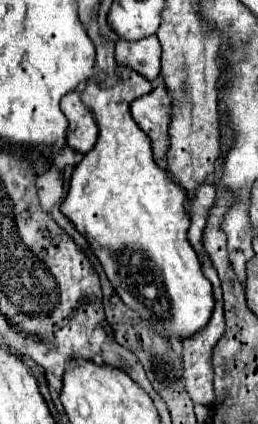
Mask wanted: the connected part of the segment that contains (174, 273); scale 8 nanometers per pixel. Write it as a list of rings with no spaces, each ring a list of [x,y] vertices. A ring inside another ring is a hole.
[[[119,66],[119,74],[123,74],[123,82],[111,88],[99,88],[95,82],[89,82],[83,92],[83,102],[93,110],[99,124],[99,138],[91,152],[85,154],[81,164],[73,170],[71,188],[61,204],[61,212],[75,224],[79,234],[83,234],[89,242],[91,252],[99,258],[109,282],[115,292],[123,300],[125,306],[135,310],[151,330],[169,342],[175,338],[185,340],[201,332],[211,318],[213,312],[213,292],[211,282],[203,276],[201,262],[187,240],[189,214],[187,214],[187,192],[177,186],[165,170],[161,170],[151,158],[151,142],[135,126],[135,120],[129,114],[129,102],[151,92],[151,84],[135,74]]]

